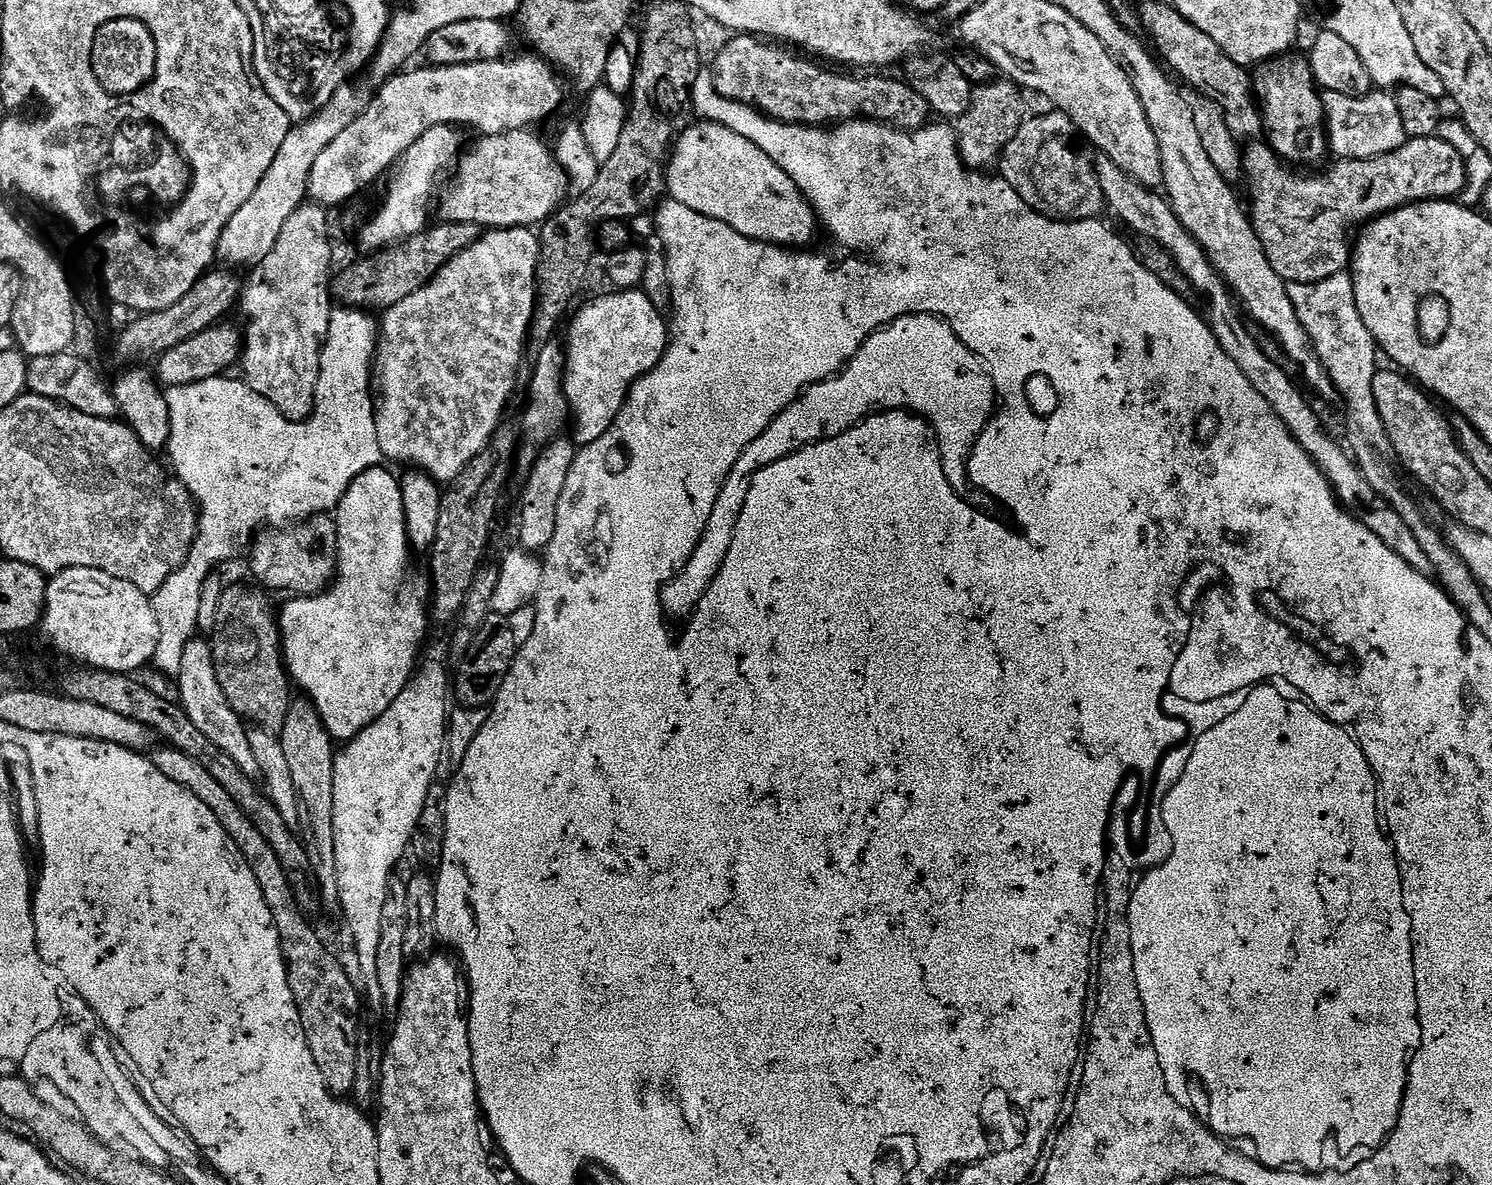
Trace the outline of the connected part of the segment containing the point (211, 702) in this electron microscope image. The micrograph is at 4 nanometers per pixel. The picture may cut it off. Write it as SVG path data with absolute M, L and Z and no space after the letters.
M192 639L186 646L185 652L182 653L182 666L178 673L178 681L180 680L178 703L190 718L190 722L194 722L194 726L198 726L198 730L210 742L214 742L214 746L218 746L218 750L222 750L222 754L228 754L238 766L238 770L242 770L242 774L253 778L259 777L260 770L257 759L254 758L253 751L250 750L249 729L222 694L222 688L212 661L211 643L207 639L200 639Z

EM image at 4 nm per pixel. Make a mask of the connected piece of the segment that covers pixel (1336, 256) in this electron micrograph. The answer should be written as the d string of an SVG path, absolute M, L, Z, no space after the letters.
M1437 135L1424 138L1414 137L1406 141L1398 150L1390 150L1390 154L1382 154L1378 158L1370 158L1369 160L1337 159L1335 163L1336 165L1333 168L1328 168L1325 172L1316 172L1320 170L1297 170L1287 160L1283 160L1275 152L1271 144L1267 142L1252 142L1243 149L1243 179L1246 181L1246 185L1248 184L1248 196L1252 199L1252 208L1250 204L1252 229L1258 234L1258 238L1266 250L1266 258L1270 258L1270 266L1274 266L1274 274L1278 274L1278 278L1282 278L1287 285L1313 284L1314 282L1322 282L1326 278L1334 278L1334 274L1339 272L1348 272L1354 255L1354 233L1363 229L1365 224L1378 219L1379 216L1386 215L1388 212L1405 208L1407 204L1421 204L1423 200L1452 200L1459 197L1467 186L1465 159L1460 156L1453 146L1450 146L1449 142L1440 140Z

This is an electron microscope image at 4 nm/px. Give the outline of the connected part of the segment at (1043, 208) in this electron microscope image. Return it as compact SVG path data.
M1057 110L1052 114L1045 116L1029 115L1025 119L1024 124L1018 130L1018 134L1014 134L1014 138L1004 148L1004 153L1000 156L998 165L999 175L1010 186L1014 186L1014 190L1018 190L1018 194L1023 198L1035 212L1042 213L1043 216L1049 216L1051 220L1095 220L1101 215L1100 211L1105 211L1104 195L1102 194L1102 186L1100 185L1100 175L1096 172L1097 157L1094 155L1093 149L1089 147L1080 131L1074 126L1074 122L1068 119L1063 112Z

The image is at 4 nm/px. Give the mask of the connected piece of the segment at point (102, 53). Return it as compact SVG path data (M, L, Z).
M134 19L110 20L98 28L91 48L91 68L104 92L114 98L127 98L147 87L156 76L157 44L144 23Z

